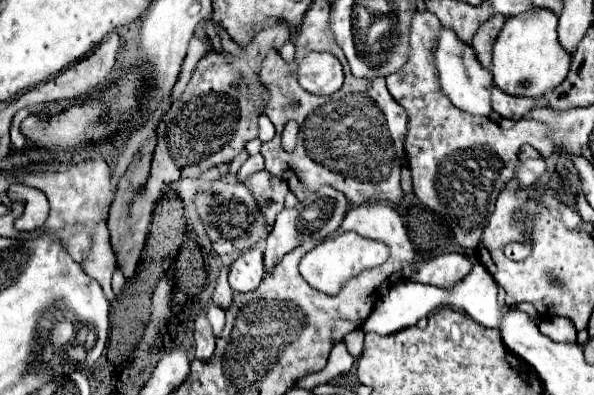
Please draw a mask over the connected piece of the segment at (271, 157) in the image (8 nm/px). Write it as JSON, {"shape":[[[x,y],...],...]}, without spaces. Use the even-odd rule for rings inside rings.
{"shape":[[[266,55],[260,71],[260,81],[270,91],[270,99],[264,109],[264,115],[276,127],[276,137],[268,143],[262,143],[262,157],[266,161],[266,171],[270,171],[276,177],[282,177],[282,171],[288,171],[290,177],[284,177],[284,181],[290,185],[290,191],[298,197],[298,201],[304,201],[308,195],[312,195],[318,187],[324,185],[336,187],[340,193],[348,197],[352,205],[362,205],[372,201],[386,201],[394,205],[404,199],[404,191],[400,187],[400,169],[404,161],[404,137],[406,137],[408,117],[404,109],[400,109],[400,105],[392,101],[384,77],[354,79],[348,73],[348,67],[344,65],[344,85],[332,95],[314,95],[300,87],[294,67],[284,67],[282,57]],[[290,119],[298,121],[300,135],[298,135],[296,151],[286,153],[280,147],[280,135]]]}

